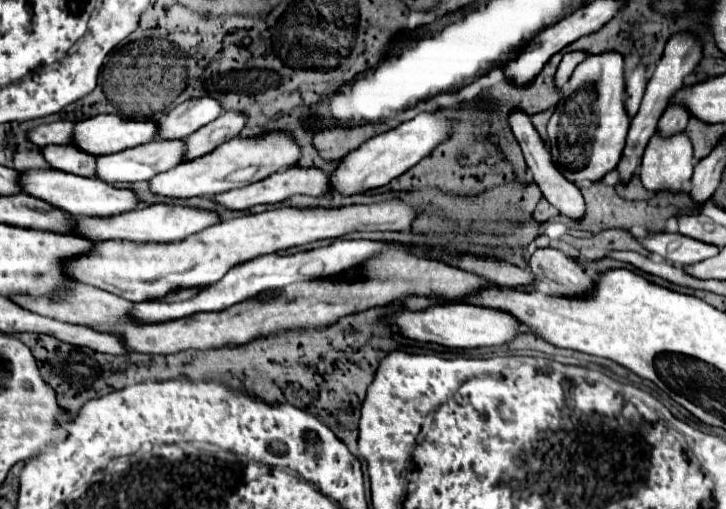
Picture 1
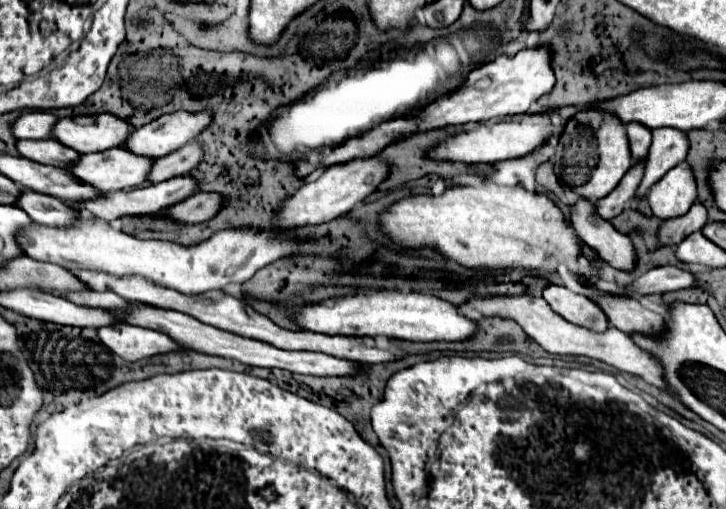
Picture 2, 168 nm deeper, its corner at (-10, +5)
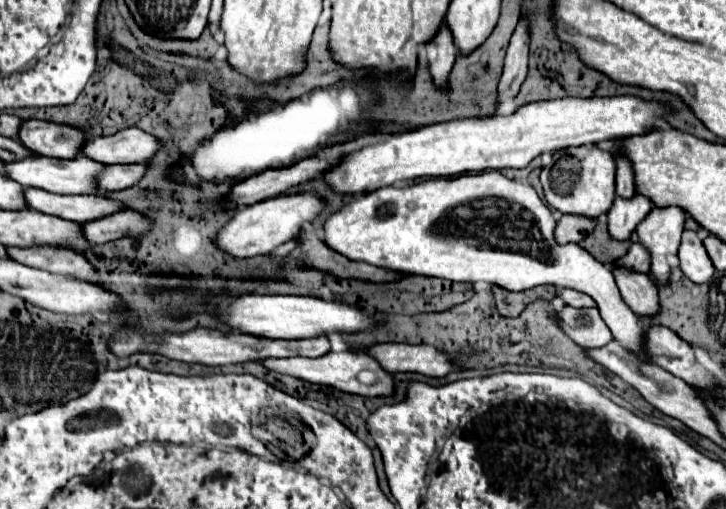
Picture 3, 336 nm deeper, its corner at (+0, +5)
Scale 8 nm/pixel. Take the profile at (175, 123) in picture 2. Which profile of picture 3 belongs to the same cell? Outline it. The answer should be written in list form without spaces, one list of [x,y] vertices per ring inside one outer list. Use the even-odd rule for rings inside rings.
[[[129,127],[109,137],[89,139],[83,145],[81,153],[95,161],[115,165],[115,163],[147,163],[151,161],[153,153],[157,153],[157,149],[161,149],[161,141],[157,137],[153,137],[143,129]]]

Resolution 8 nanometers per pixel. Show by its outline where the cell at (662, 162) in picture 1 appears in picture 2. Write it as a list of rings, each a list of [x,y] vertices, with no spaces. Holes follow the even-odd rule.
[[[671,169],[661,181],[651,187],[649,205],[657,219],[669,221],[683,217],[697,199],[697,185],[691,169]]]

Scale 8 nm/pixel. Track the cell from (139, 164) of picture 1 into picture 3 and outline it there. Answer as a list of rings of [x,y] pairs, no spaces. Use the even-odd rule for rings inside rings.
[[[85,155],[75,157],[75,159],[51,159],[51,157],[29,157],[29,159],[21,159],[21,161],[13,161],[7,163],[7,173],[13,181],[21,183],[23,187],[39,187],[45,189],[49,193],[101,193],[101,189],[97,189],[97,181],[93,181],[93,177],[97,177],[97,173],[101,173],[101,169],[107,165],[101,165],[99,161],[93,161]]]

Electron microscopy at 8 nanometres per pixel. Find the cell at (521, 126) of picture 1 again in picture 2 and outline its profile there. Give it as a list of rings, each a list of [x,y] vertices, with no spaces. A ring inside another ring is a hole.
[[[579,199],[571,221],[575,231],[579,231],[579,237],[583,237],[583,241],[595,249],[605,263],[625,273],[635,269],[637,251],[631,237],[615,231],[609,221],[599,221],[599,217],[595,217],[593,203]]]

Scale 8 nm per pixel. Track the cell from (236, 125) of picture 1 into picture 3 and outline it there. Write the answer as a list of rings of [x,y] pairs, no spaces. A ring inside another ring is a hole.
[[[149,163],[143,165],[109,165],[99,177],[99,187],[105,191],[119,191],[137,185],[141,177],[149,171]]]

